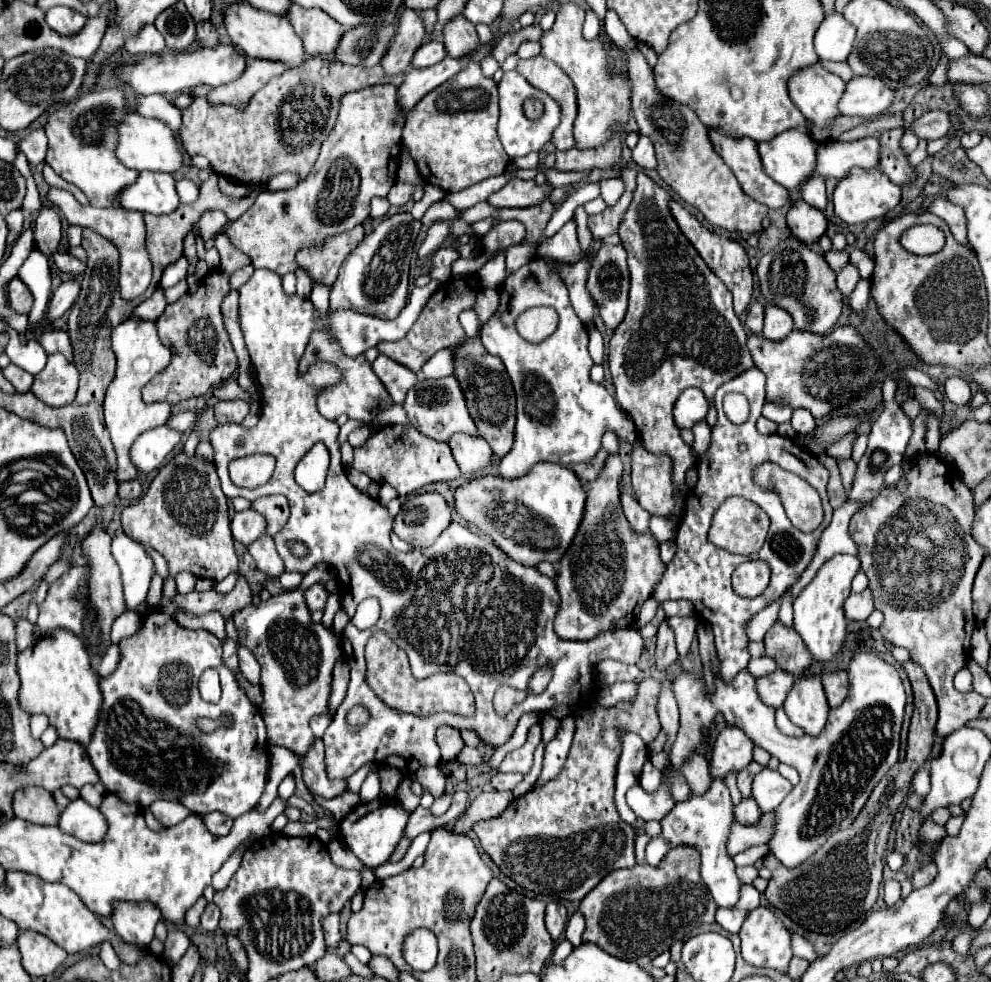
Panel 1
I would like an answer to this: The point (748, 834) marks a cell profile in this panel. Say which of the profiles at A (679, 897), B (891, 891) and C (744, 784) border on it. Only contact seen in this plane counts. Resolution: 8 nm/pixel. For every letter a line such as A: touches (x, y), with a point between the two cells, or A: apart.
A: apart
B: apart
C: apart

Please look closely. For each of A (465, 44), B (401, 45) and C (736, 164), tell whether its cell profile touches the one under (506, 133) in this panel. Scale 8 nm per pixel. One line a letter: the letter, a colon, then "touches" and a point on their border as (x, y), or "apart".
A: apart
B: apart
C: apart

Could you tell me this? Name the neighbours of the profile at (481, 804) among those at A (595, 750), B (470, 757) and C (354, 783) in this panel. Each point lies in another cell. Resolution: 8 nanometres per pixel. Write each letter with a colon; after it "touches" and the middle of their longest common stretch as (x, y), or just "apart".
A: touches (493, 817)
B: apart
C: apart

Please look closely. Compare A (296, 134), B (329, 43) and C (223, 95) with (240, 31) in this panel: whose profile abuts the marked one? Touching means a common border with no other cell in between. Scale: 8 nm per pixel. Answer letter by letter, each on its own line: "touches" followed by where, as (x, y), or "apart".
A: touches (297, 65)
B: touches (296, 34)
C: touches (270, 59)

